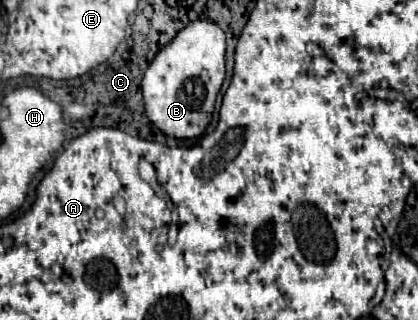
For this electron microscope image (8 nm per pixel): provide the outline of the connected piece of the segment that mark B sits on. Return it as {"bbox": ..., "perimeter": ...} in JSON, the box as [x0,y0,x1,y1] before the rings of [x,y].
{"bbox":[141,21,225,139],"perimeter":[[[195,21],[165,45],[145,71],[141,89],[145,115],[167,137],[193,139],[207,129],[225,79],[225,33],[213,21]]]}

